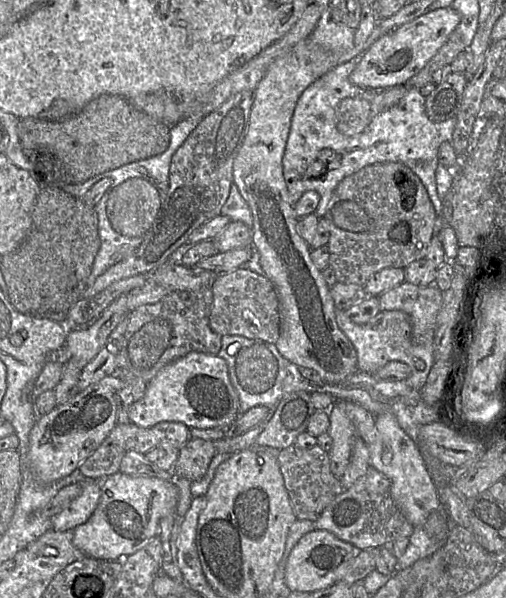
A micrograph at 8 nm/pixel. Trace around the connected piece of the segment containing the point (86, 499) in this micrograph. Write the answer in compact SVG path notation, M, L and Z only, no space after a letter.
M86 480L82 483L80 495L52 518L52 528L55 531L74 530L91 517L101 496L100 481Z

